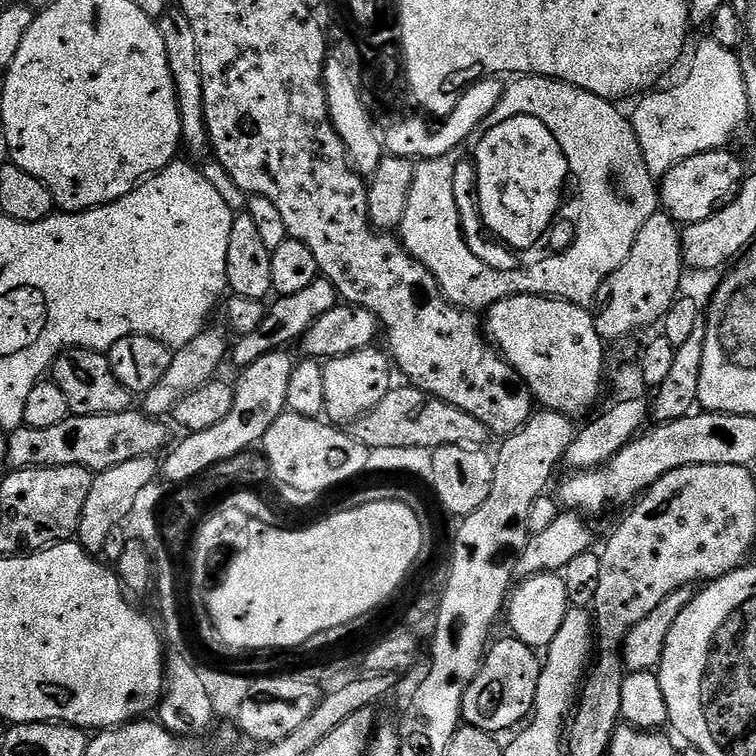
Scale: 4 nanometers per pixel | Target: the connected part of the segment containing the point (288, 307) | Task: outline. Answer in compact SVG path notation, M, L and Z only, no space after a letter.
M317 278L300 293L293 296L280 296L273 299L271 304L265 311L258 330L239 337L231 345L230 360L237 364L237 369L246 369L266 354L287 349L289 347L287 344L295 345L304 332L310 330L310 326L314 326L314 322L318 322L318 318L322 318L322 314L326 314L326 310L337 307L338 297L335 286L329 280Z

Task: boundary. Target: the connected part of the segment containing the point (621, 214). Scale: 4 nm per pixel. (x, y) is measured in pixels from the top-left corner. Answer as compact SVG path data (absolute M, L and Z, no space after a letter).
M542 76L538 80L525 80L523 83L516 84L516 87L511 91L503 93L501 101L498 102L494 110L490 111L489 116L482 121L479 126L481 133L489 132L491 128L502 126L502 122L506 122L515 116L529 116L530 118L538 118L538 122L542 122L542 126L546 126L549 135L553 135L556 140L556 146L560 149L561 159L567 164L569 176L565 181L560 182L559 195L562 200L570 198L580 198L580 202L567 203L566 208L569 208L569 222L572 223L574 234L572 236L572 245L569 246L565 252L556 252L553 256L544 256L541 260L536 260L533 264L528 264L525 268L491 268L484 260L479 260L478 257L472 253L470 245L464 241L464 232L460 229L460 208L456 205L456 171L460 168L460 163L464 160L463 147L454 148L441 157L430 157L428 159L421 159L416 164L414 170L414 182L410 186L410 198L406 201L406 214L402 218L398 229L398 239L403 244L404 249L412 255L415 260L420 262L434 276L440 287L440 293L448 299L449 302L455 304L456 307L465 310L487 310L493 308L498 302L502 302L511 296L549 296L552 300L565 300L571 304L583 304L585 306L591 305L595 301L598 290L602 286L602 282L606 282L606 278L610 274L614 274L614 270L618 270L618 266L622 266L622 262L626 262L626 258L630 255L630 246L634 246L634 238L638 234L638 230L642 230L642 225L646 223L646 218L650 218L660 208L660 190L658 187L657 177L650 174L650 170L646 170L646 158L642 158L642 146L638 146L638 138L632 129L632 121L627 115L624 116L619 112L617 105L610 100L603 100L598 98L598 94L590 94L586 90L582 90L578 86L570 86L561 80L551 80L548 76Z

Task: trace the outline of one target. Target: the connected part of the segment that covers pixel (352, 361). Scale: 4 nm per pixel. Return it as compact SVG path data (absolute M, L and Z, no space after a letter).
M379 347L363 348L354 354L346 354L342 358L334 358L324 364L322 383L326 390L324 416L333 425L348 426L362 414L374 410L382 398L394 386L394 364L387 351Z

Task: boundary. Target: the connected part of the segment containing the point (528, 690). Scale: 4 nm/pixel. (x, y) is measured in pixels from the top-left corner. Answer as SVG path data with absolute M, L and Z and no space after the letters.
M515 638L507 639L500 640L497 644L495 641L485 651L484 664L466 690L460 714L467 727L501 734L507 728L515 729L523 725L531 717L534 694L538 694L542 660L537 649L526 646Z

